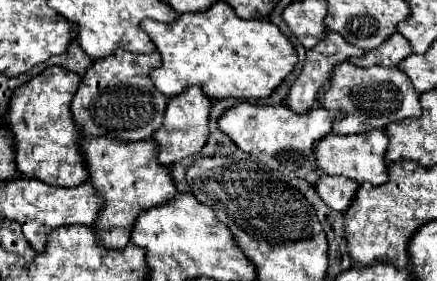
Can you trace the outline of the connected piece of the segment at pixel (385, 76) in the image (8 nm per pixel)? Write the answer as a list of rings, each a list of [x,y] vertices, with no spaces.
[[[340,63],[334,69],[332,87],[318,99],[320,105],[332,111],[346,111],[346,117],[334,121],[334,133],[352,135],[352,133],[368,133],[372,129],[384,129],[390,123],[420,117],[420,97],[410,85],[410,79],[396,67],[368,67],[360,69],[352,63]]]

